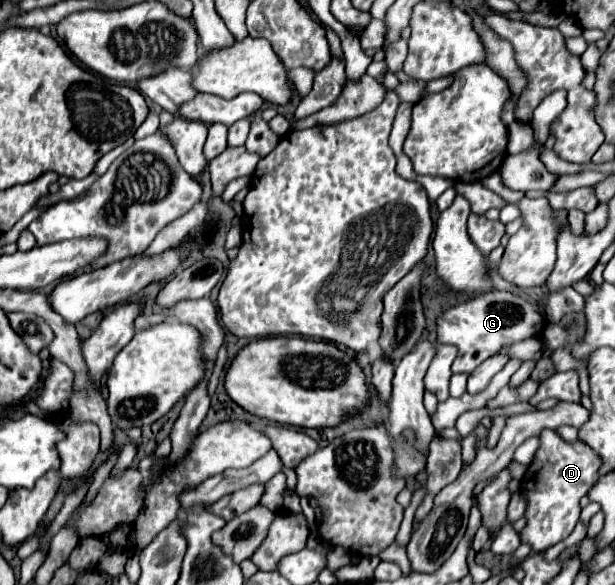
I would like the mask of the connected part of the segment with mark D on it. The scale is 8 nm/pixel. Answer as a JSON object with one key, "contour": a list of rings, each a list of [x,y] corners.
{"contour":[[[543,430],[535,462],[527,468],[527,474],[521,480],[521,488],[529,498],[525,512],[527,526],[521,530],[521,542],[533,544],[533,552],[545,552],[549,546],[569,536],[581,514],[579,500],[599,478],[599,464],[599,458],[587,444],[563,442],[553,430]]]}

